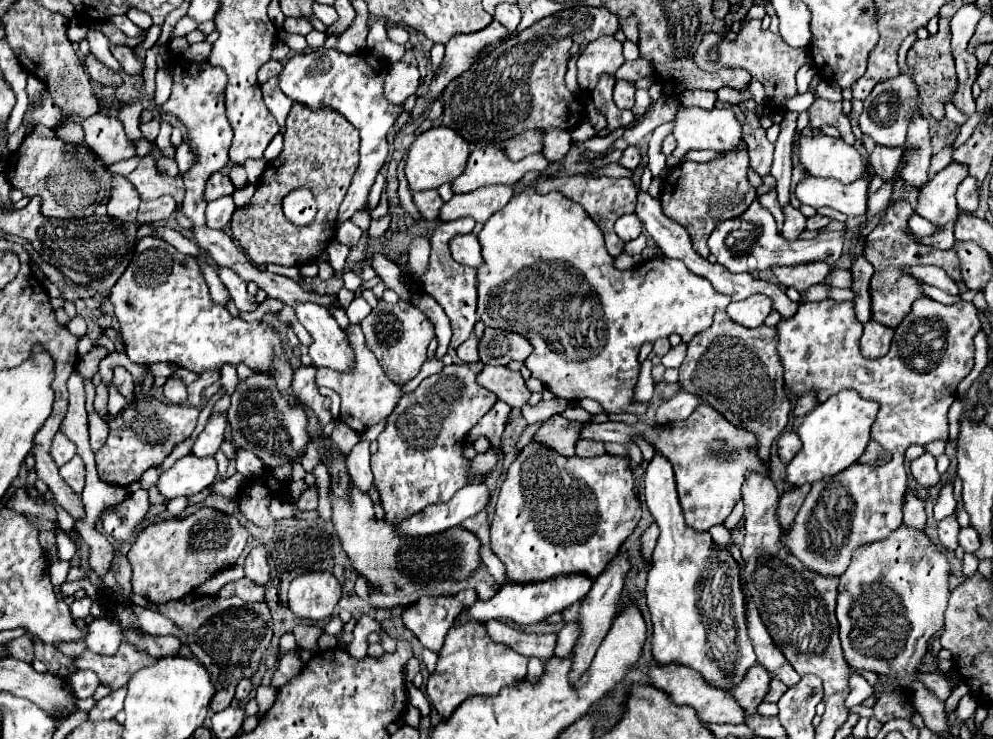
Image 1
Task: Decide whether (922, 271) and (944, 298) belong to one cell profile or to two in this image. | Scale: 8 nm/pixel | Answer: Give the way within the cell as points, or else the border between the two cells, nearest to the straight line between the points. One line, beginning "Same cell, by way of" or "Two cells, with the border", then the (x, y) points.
Two cells, with the border (925, 283), (935, 286), (950, 295), (955, 296), (959, 294)

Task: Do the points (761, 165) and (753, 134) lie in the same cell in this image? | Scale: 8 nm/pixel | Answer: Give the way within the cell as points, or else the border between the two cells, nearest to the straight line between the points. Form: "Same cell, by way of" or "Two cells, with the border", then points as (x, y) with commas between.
Same cell, by way of (766, 161), (758, 135)

